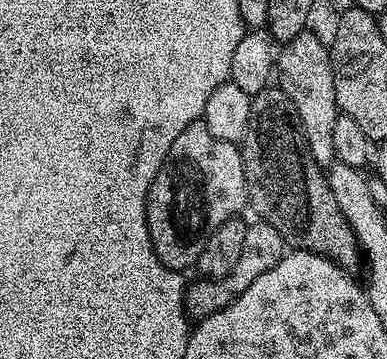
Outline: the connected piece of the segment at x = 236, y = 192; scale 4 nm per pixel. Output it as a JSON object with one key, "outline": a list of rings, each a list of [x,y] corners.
{"outline":[[[203,120],[186,127],[186,131],[182,131],[182,135],[178,135],[178,139],[170,143],[164,166],[158,171],[146,199],[146,223],[158,259],[166,267],[177,271],[187,270],[187,265],[195,266],[196,260],[202,255],[202,247],[206,247],[208,236],[218,227],[222,227],[222,223],[240,215],[247,205],[248,188],[239,144],[215,138]]]}

